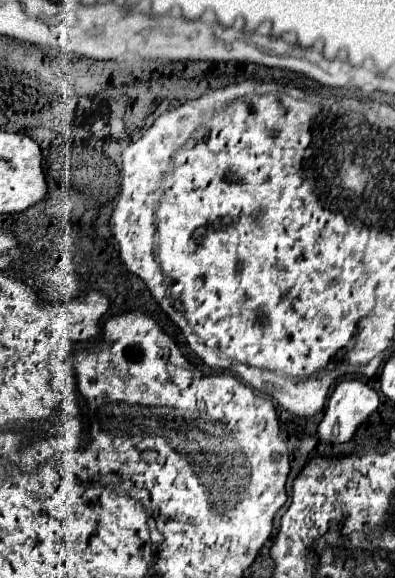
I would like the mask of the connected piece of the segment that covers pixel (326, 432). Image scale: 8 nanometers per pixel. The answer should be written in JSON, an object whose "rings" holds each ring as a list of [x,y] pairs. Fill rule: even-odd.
{"rings":[[[362,380],[340,382],[328,400],[316,436],[324,442],[348,442],[356,430],[376,412],[378,404],[378,392]]]}

